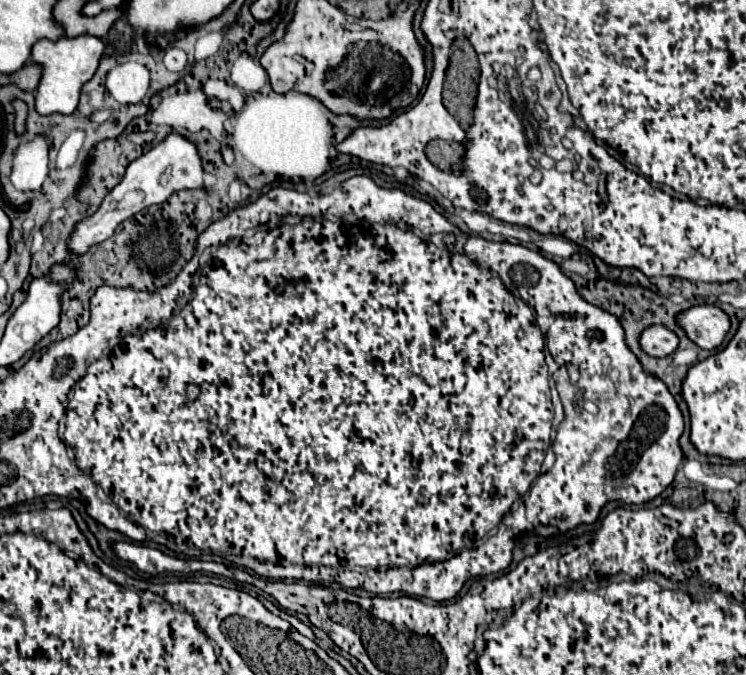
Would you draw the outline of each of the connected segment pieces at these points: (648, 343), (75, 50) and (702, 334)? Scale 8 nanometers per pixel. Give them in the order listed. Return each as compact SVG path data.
M648 326L640 338L640 348L654 358L664 358L670 356L676 346L678 346L678 336L674 332L670 332L666 326Z
M62 36L56 42L40 40L32 46L32 62L42 66L42 78L34 92L36 98L36 112L38 114L72 114L78 106L80 88L94 76L98 62L104 54L104 46L100 38L94 36L78 36L78 38L66 38Z
M714 304L692 306L684 312L678 312L676 322L686 336L704 350L714 350L720 346L730 328L728 316Z

